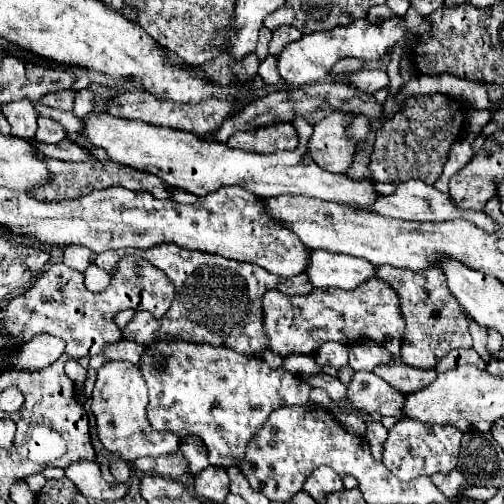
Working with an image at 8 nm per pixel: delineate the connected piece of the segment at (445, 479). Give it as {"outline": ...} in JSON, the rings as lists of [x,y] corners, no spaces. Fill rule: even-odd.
{"outline":[[[459,471],[449,473],[435,473],[431,477],[434,485],[449,499],[460,495],[461,485],[467,485],[463,475]]]}

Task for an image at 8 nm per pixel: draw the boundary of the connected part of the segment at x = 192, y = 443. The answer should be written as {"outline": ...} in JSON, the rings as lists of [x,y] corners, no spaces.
{"outline":[[[185,437],[181,441],[181,453],[183,453],[183,457],[185,457],[187,465],[189,465],[187,467],[187,475],[195,477],[209,465],[207,449],[201,443],[201,439],[197,439],[197,437]]]}

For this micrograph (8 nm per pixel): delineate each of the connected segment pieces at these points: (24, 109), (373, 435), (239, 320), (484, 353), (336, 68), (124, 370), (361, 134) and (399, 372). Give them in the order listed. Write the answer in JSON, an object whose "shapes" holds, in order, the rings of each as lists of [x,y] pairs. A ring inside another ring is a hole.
{"shapes":[[[[13,101],[3,105],[3,115],[11,125],[11,135],[33,139],[37,131],[37,111],[29,101]]],[[[361,415],[367,419],[367,441],[369,441],[369,447],[371,447],[371,455],[375,461],[381,461],[381,453],[383,453],[383,445],[385,439],[387,439],[387,429],[381,425],[381,423],[375,423],[369,415]]],[[[161,243],[161,245],[155,245],[153,249],[145,249],[145,251],[143,249],[111,249],[111,251],[97,255],[95,265],[105,269],[109,275],[113,275],[119,259],[125,257],[127,253],[139,255],[139,257],[147,259],[149,263],[153,263],[155,267],[163,269],[165,275],[175,283],[173,305],[169,307],[169,311],[161,319],[150,317],[151,313],[147,311],[137,310],[133,321],[125,327],[125,339],[141,343],[141,345],[151,345],[155,341],[183,339],[183,341],[191,341],[191,343],[209,343],[213,347],[229,347],[237,353],[259,357],[263,351],[269,349],[269,337],[265,333],[265,325],[263,325],[263,319],[261,319],[261,295],[263,295],[263,291],[267,291],[267,287],[287,295],[307,295],[307,293],[313,291],[313,285],[311,285],[311,281],[305,273],[290,278],[273,277],[273,273],[265,273],[265,269],[261,269],[253,263],[233,261],[233,259],[217,257],[213,253],[197,253],[193,249],[183,249],[183,247],[177,247],[173,243]]],[[[471,325],[469,331],[471,331],[471,337],[473,337],[473,349],[483,357],[485,363],[489,363],[491,353],[487,351],[487,331],[485,329],[477,329],[477,325]]],[[[341,59],[337,61],[337,65],[333,65],[333,73],[351,73],[351,71],[359,71],[363,69],[365,61],[357,61],[357,59]]],[[[109,361],[97,371],[91,411],[97,419],[97,437],[107,451],[117,453],[125,461],[135,461],[145,455],[159,457],[177,453],[179,437],[169,431],[155,431],[149,425],[145,413],[147,403],[147,385],[137,365],[129,361]]],[[[357,115],[349,129],[349,137],[355,139],[357,143],[361,143],[367,137],[367,133],[369,133],[369,119],[365,115]]],[[[403,363],[395,365],[379,365],[375,369],[375,375],[383,377],[389,385],[393,385],[401,393],[413,393],[417,389],[423,389],[425,385],[433,383],[437,373],[435,371],[423,371],[423,369],[413,369]]]]}

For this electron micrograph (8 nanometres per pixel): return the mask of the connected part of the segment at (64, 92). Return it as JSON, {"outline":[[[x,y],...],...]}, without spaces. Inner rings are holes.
{"outline":[[[61,89],[57,93],[49,93],[41,99],[43,105],[61,109],[61,111],[71,111],[73,109],[73,99],[75,99],[75,91],[73,89]]]}

